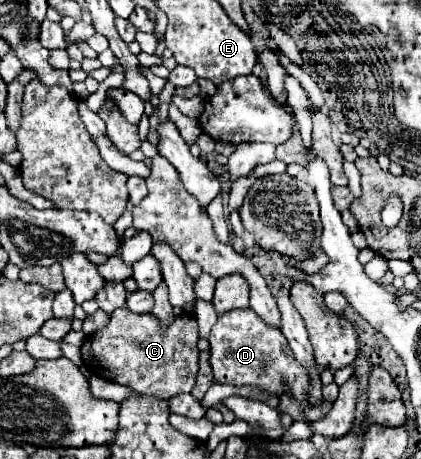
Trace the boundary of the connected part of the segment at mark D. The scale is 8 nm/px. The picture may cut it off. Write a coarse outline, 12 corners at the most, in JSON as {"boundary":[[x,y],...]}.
{"boundary":[[252,308],[220,314],[208,340],[218,384],[288,384],[306,370]]}

